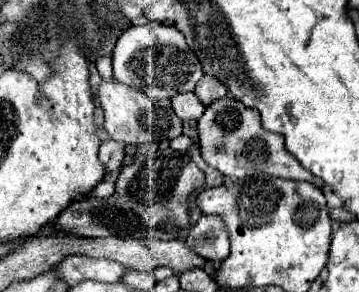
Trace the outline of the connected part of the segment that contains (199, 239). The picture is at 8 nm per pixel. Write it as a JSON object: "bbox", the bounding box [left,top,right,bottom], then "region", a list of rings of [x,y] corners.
{"bbox":[186,216,230,260],"region":[[[200,216],[200,220],[190,228],[186,244],[208,260],[224,260],[230,254],[228,230],[220,216]]]}

